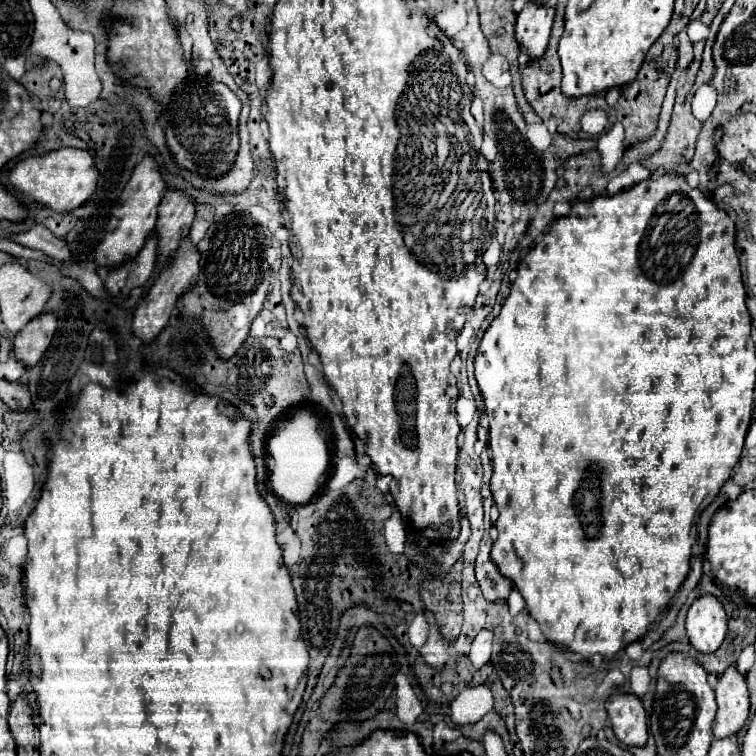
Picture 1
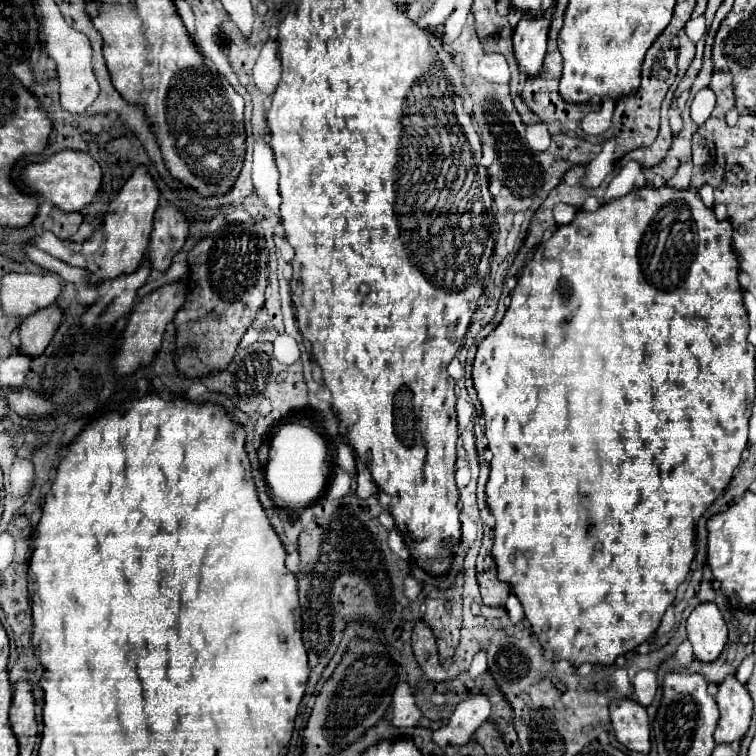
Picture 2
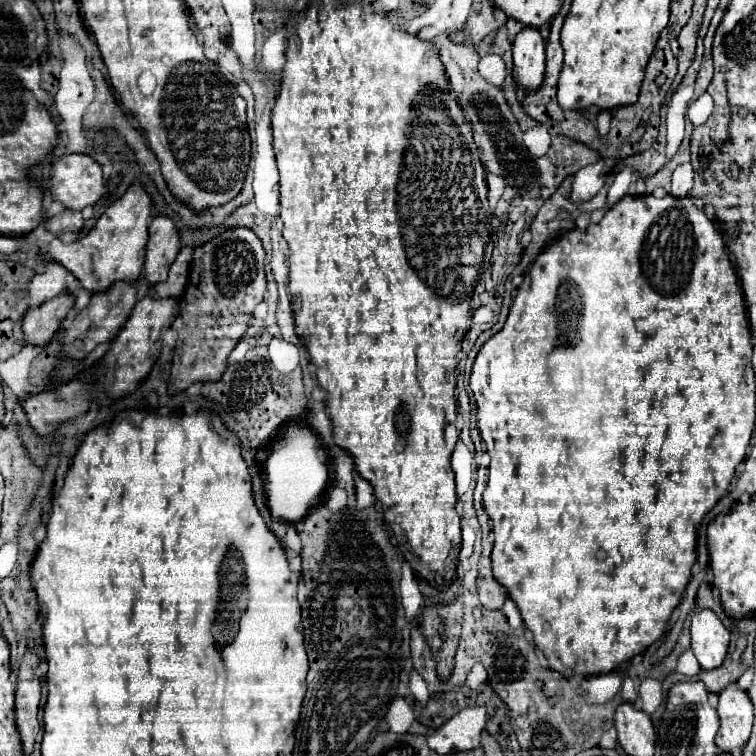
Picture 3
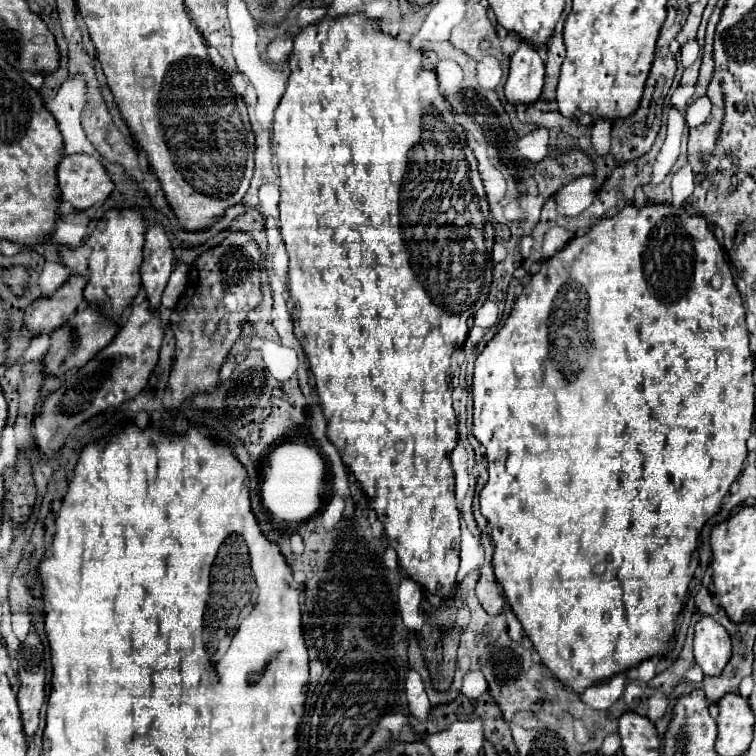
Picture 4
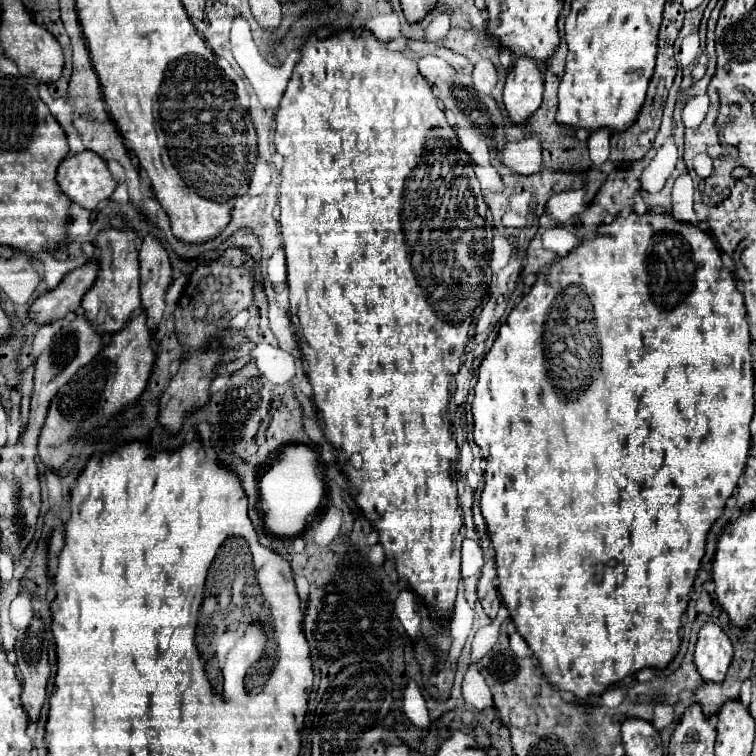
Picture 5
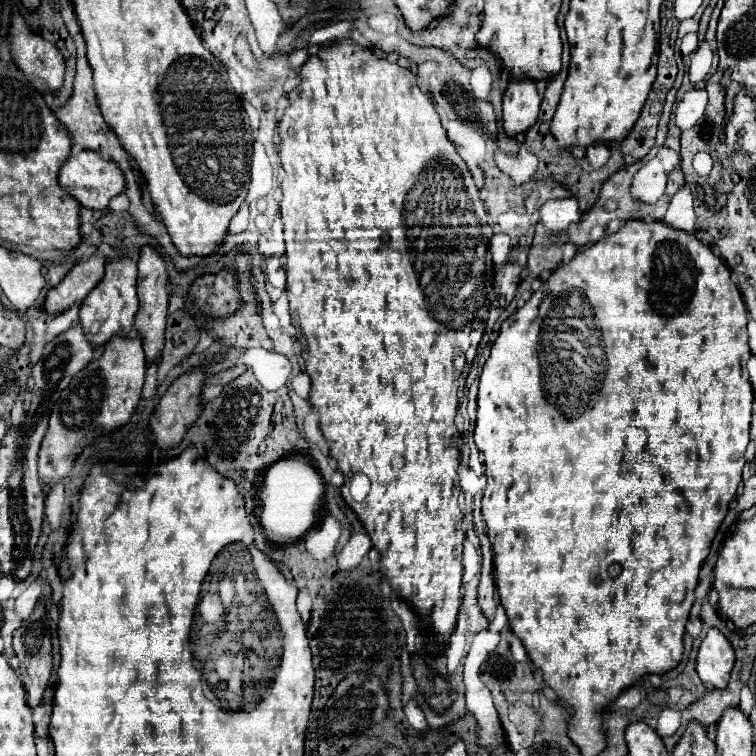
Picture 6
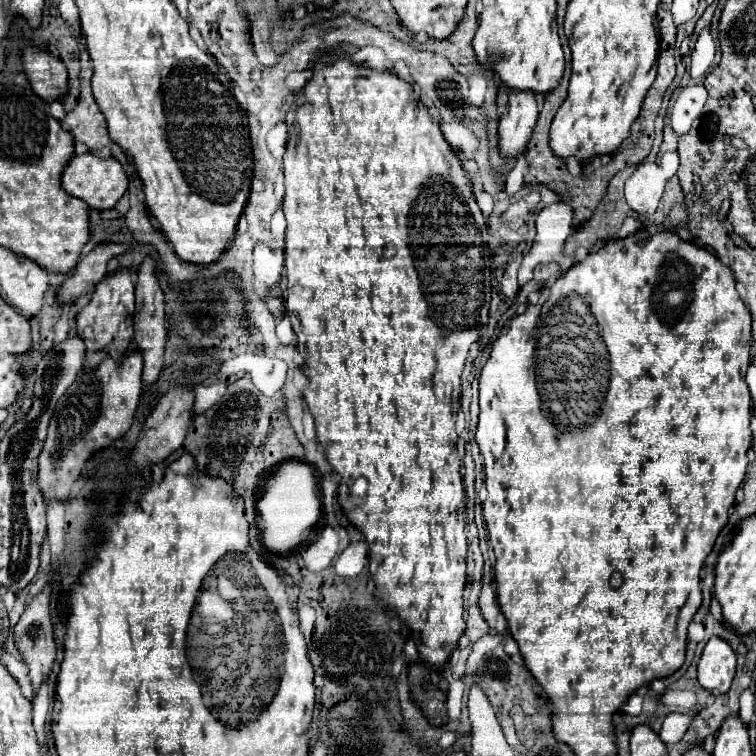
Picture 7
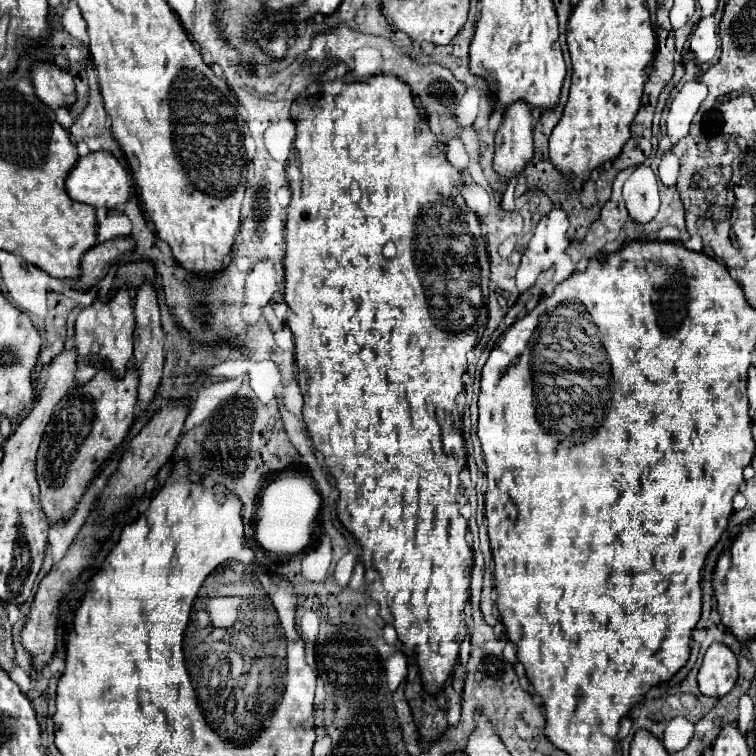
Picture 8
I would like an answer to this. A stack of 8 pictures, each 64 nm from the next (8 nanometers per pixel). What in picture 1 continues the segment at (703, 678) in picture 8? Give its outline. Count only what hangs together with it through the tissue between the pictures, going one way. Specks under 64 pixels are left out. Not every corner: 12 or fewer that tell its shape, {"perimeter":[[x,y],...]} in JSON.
{"perimeter":[[700,596],[688,610],[690,644],[716,652],[726,636],[718,598]]}

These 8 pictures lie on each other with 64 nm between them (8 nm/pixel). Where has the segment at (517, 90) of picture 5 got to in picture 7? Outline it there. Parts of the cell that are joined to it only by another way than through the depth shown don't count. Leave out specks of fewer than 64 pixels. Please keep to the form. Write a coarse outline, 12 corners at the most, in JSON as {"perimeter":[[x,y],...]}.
{"perimeter":[[512,92],[498,124],[502,158],[526,152],[538,120],[532,92]]}

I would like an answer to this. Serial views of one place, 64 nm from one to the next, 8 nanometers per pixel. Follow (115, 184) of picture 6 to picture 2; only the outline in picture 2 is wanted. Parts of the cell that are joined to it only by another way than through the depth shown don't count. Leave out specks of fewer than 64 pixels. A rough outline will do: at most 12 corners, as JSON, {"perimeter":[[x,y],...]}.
{"perimeter":[[78,150],[28,164],[24,184],[64,212],[100,190],[98,162]]}

